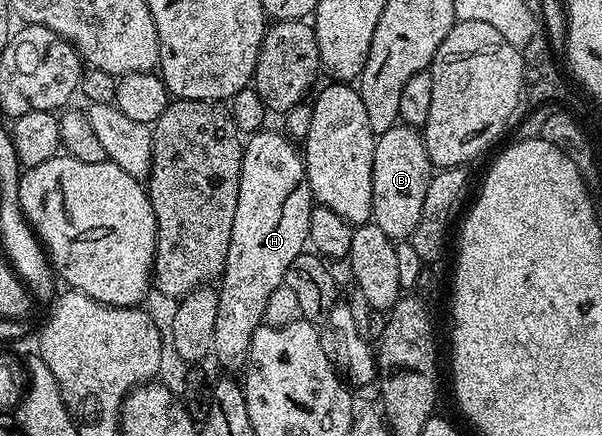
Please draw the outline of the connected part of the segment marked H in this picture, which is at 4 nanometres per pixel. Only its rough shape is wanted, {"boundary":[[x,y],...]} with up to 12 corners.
{"boundary":[[282,131],[243,150],[213,356],[246,361],[309,244],[313,197]]}

